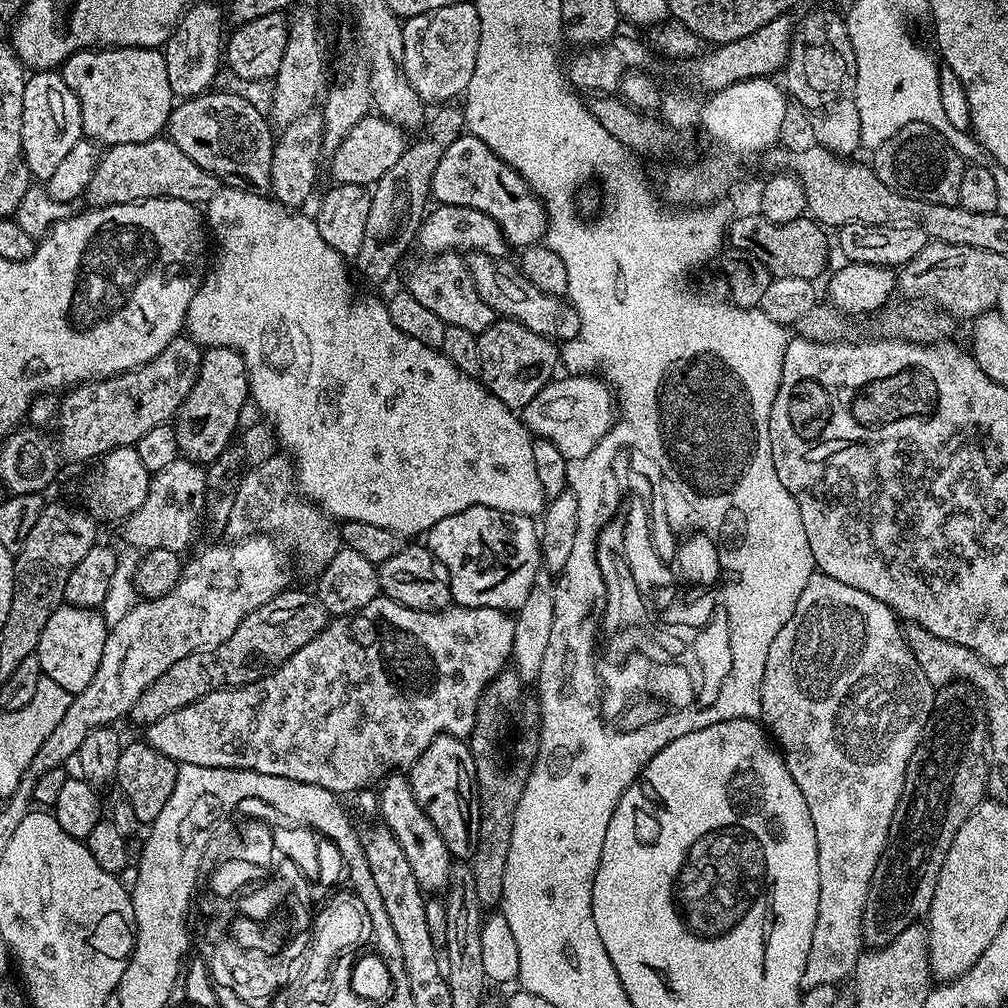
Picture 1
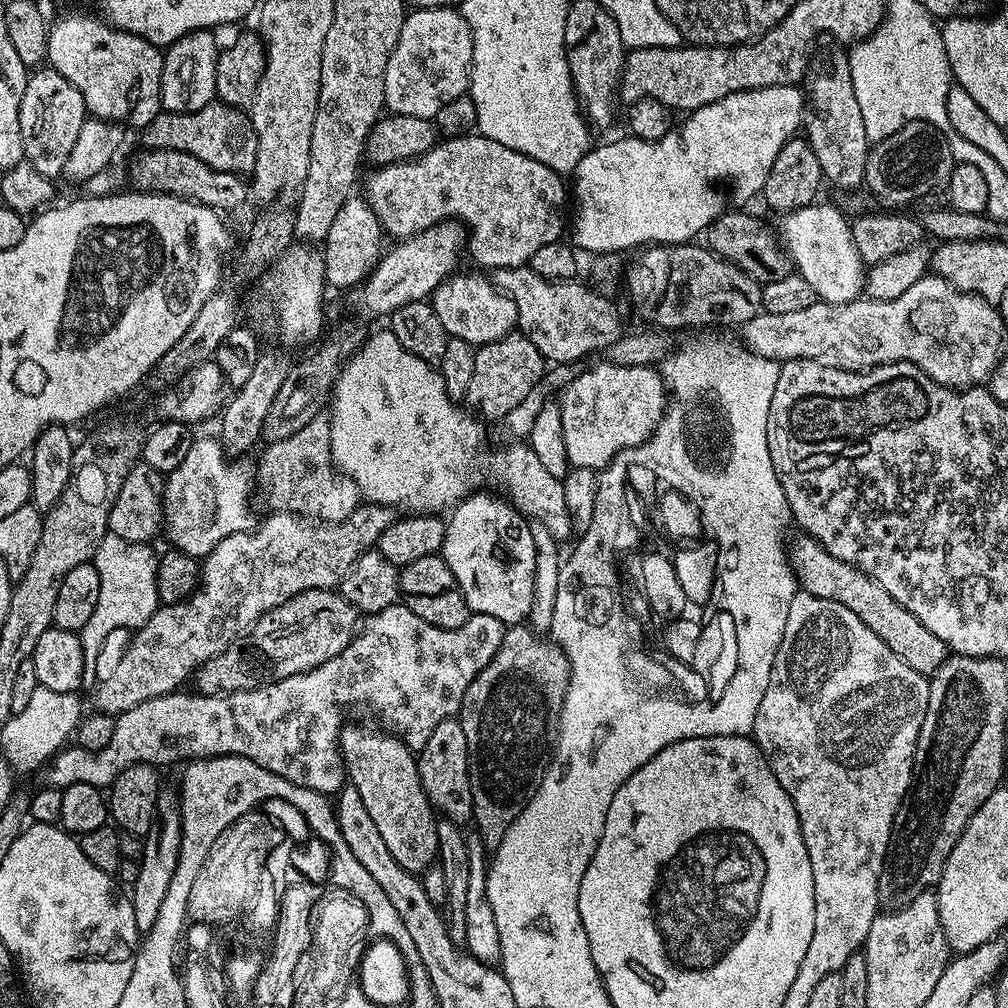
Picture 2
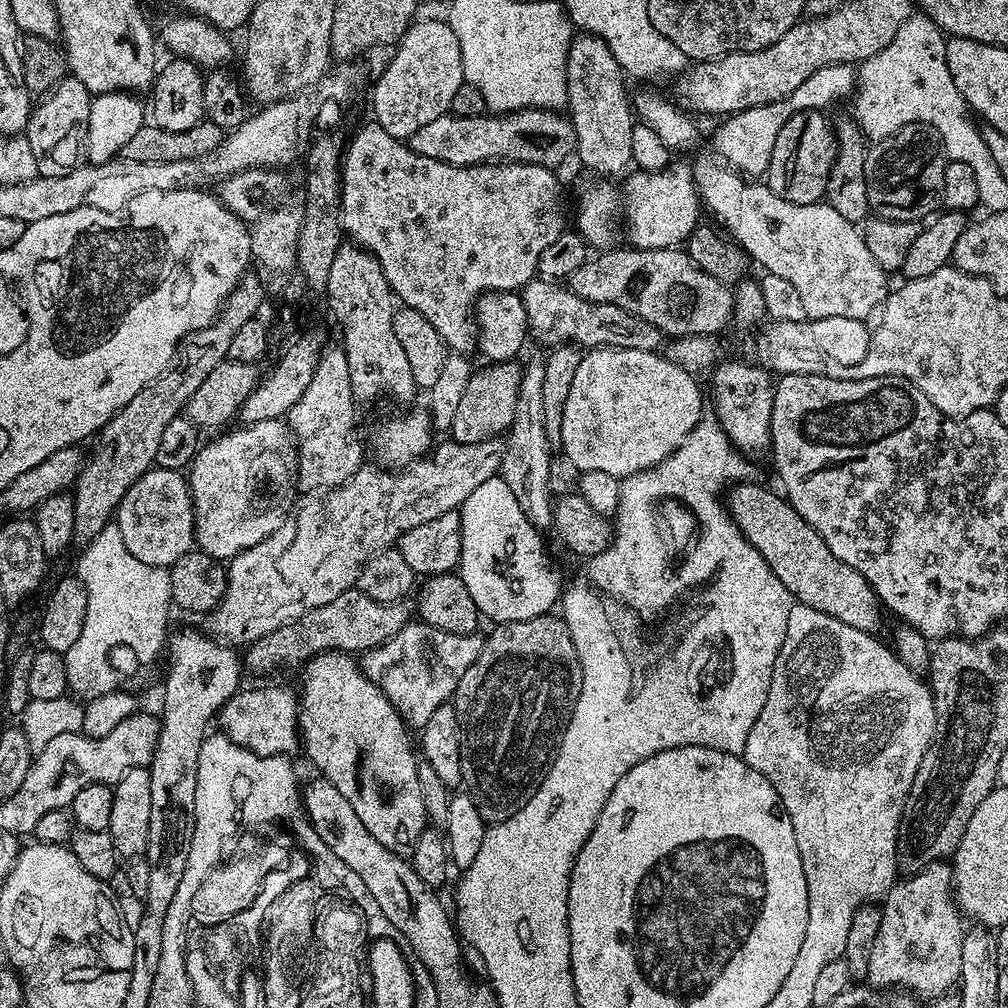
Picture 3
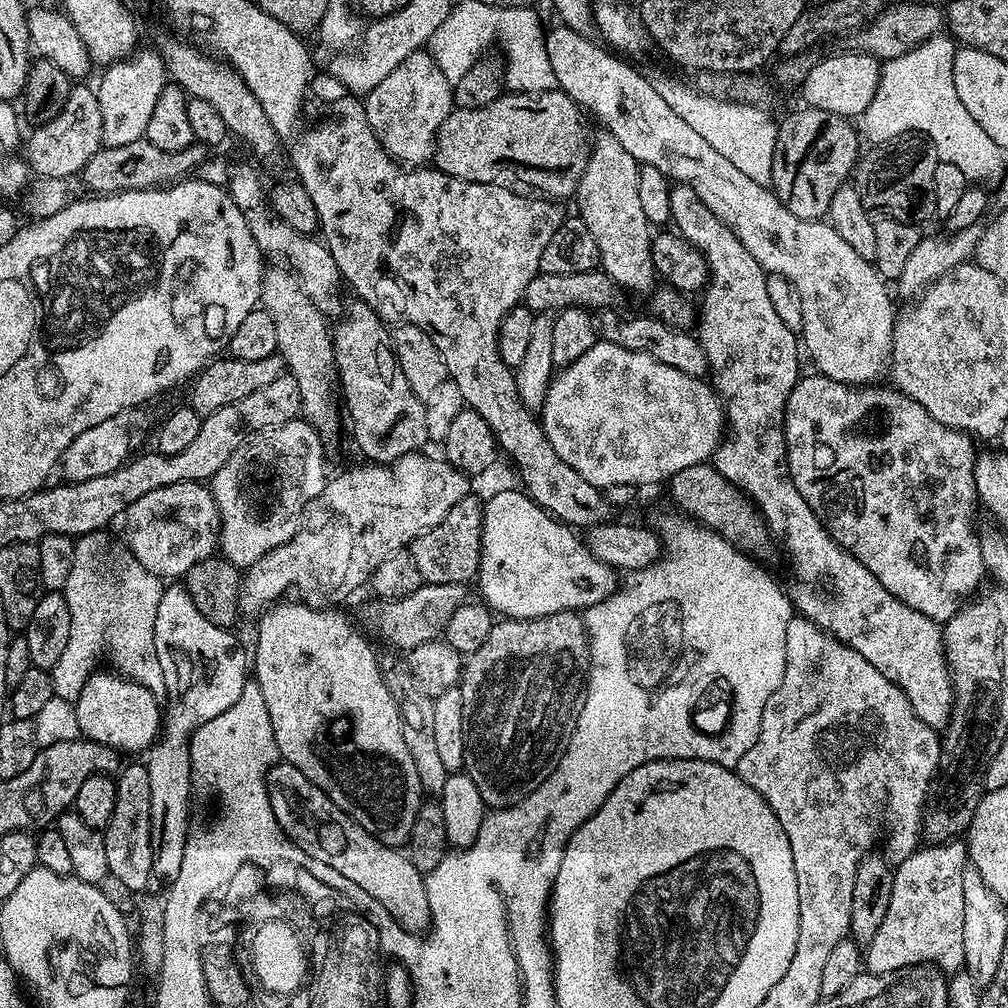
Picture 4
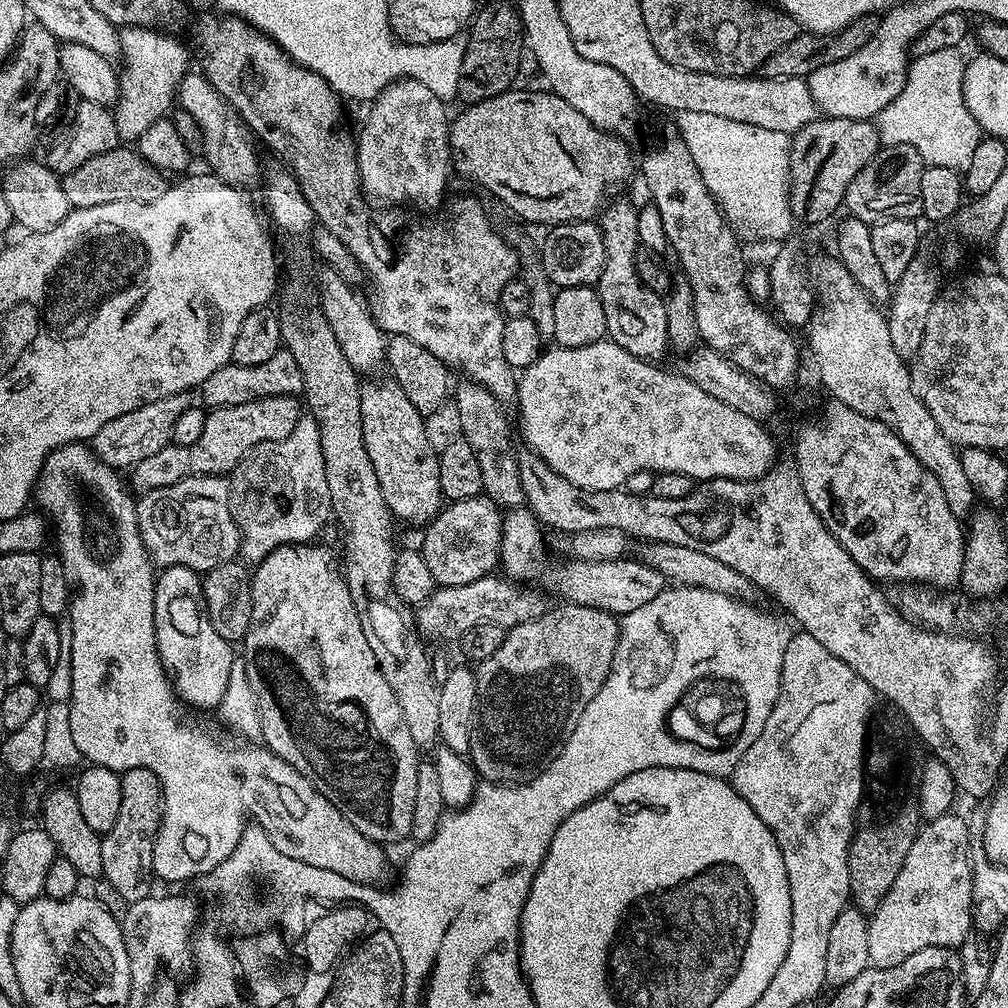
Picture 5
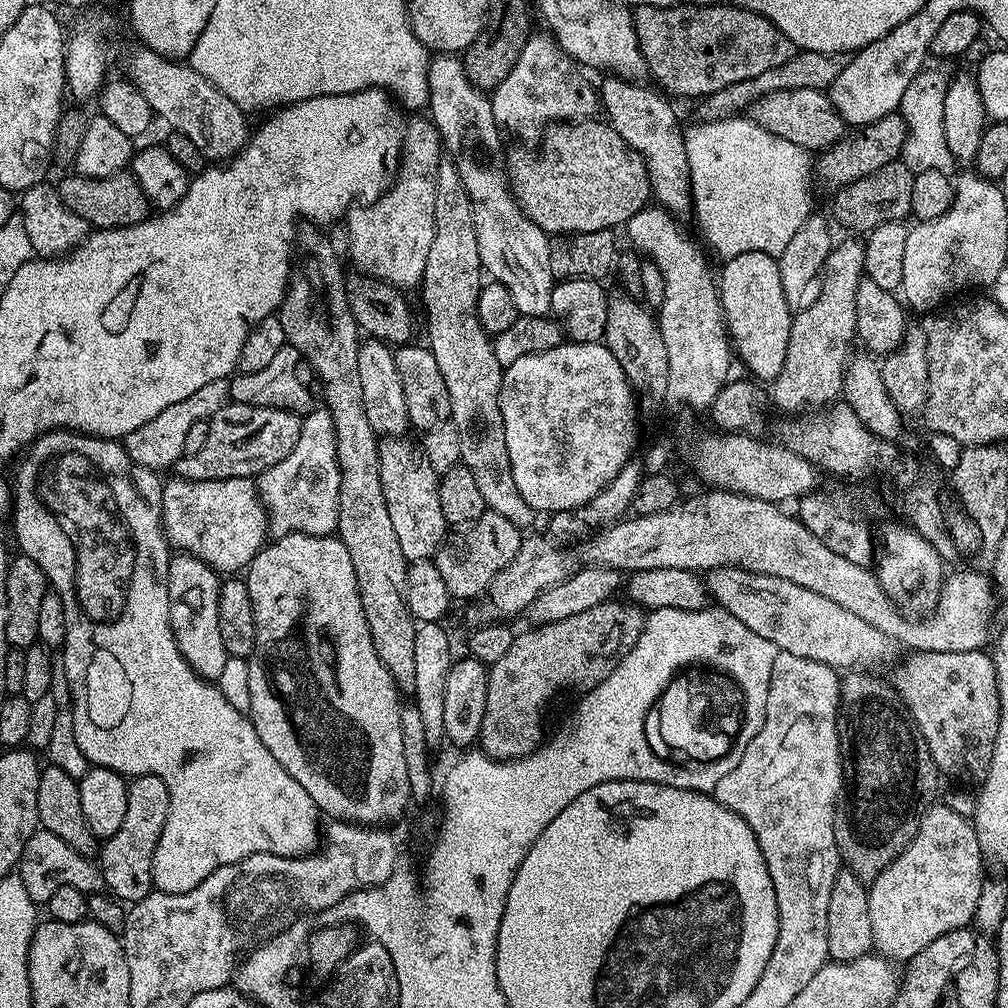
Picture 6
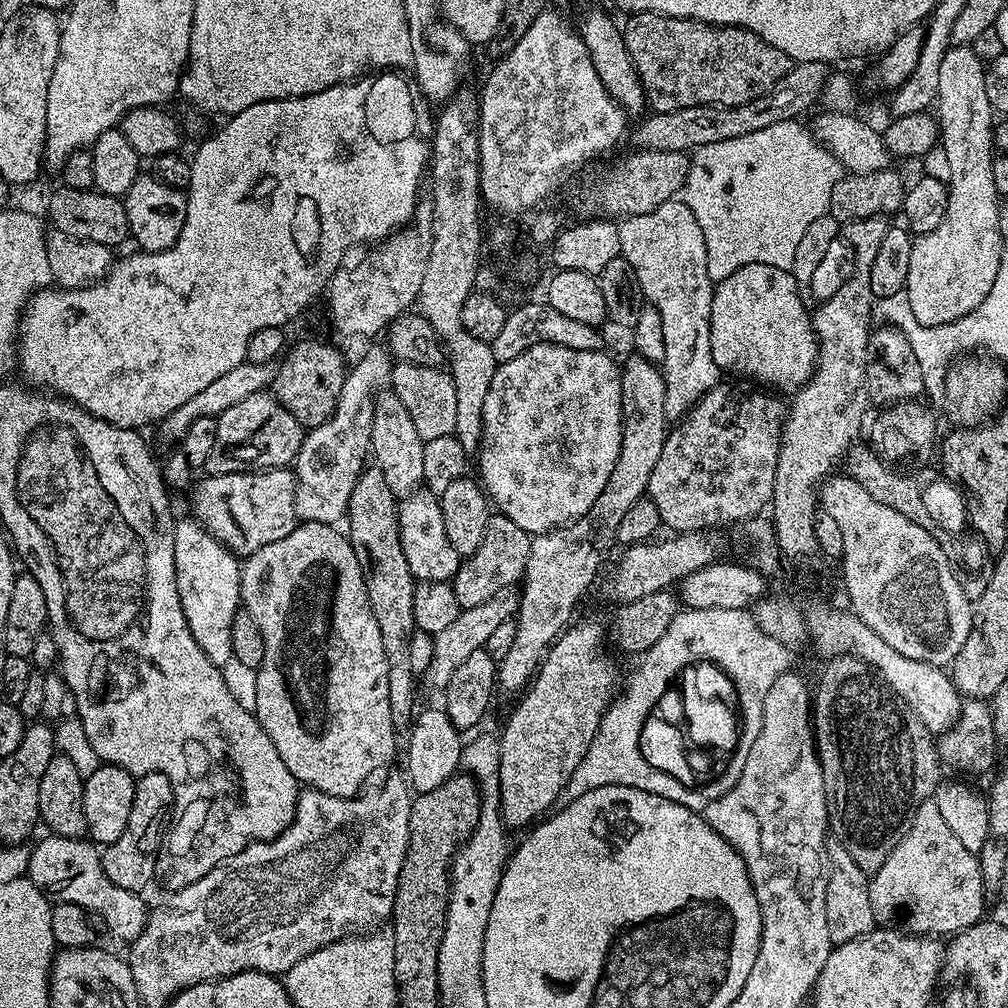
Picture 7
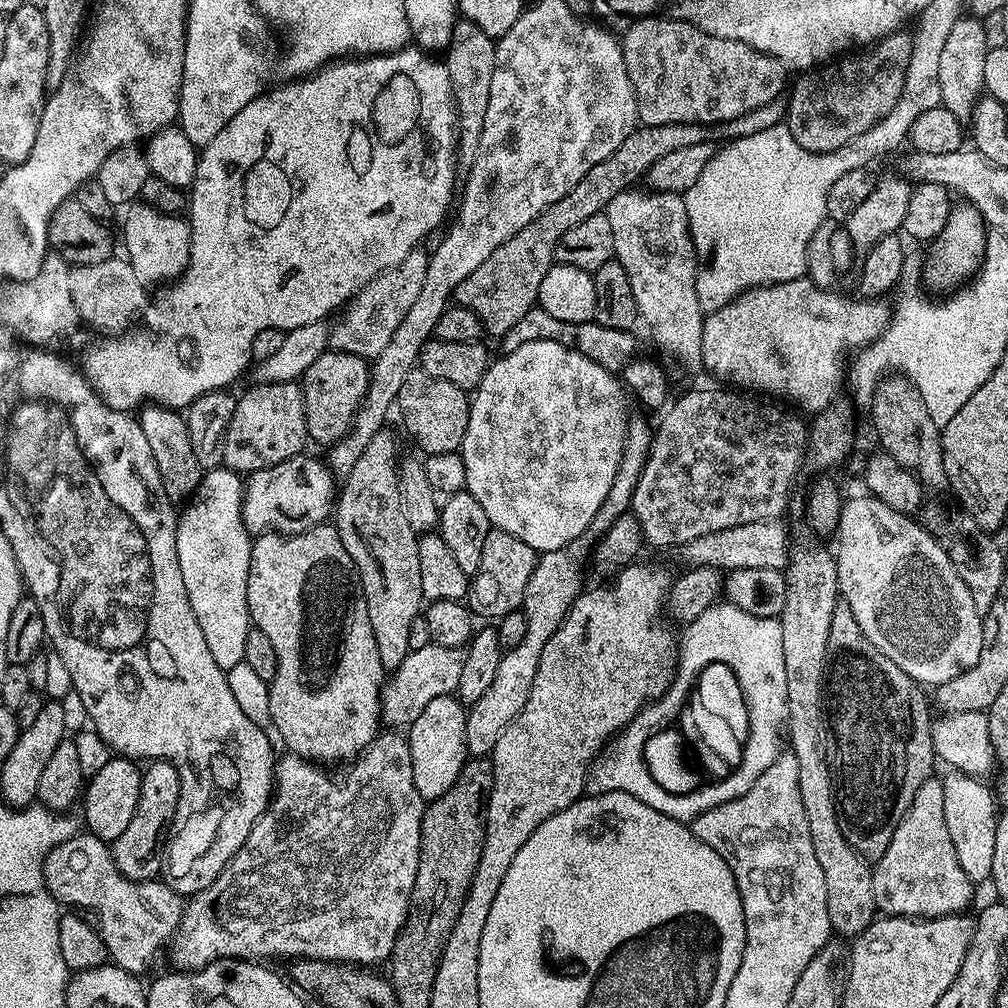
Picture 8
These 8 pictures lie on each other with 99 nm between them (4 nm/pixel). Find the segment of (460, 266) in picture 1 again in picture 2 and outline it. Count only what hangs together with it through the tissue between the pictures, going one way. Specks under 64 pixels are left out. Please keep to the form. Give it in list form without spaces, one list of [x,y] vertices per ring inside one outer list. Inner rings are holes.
[[[453,274],[447,280],[443,280],[432,291],[430,297],[434,314],[438,314],[438,322],[442,322],[449,337],[473,346],[479,346],[498,342],[503,336],[513,335],[517,322],[516,307],[511,298],[505,292],[500,291],[487,275],[460,275]]]

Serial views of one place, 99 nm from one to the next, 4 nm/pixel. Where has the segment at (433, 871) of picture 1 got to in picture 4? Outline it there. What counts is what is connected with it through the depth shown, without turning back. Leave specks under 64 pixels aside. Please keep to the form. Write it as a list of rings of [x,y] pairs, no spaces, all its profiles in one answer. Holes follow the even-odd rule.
[[[292,598],[281,599],[279,602],[265,608],[263,612],[259,613],[257,620],[260,621],[258,621],[256,624],[256,656],[254,652],[254,679],[256,681],[256,685],[259,686],[259,688],[262,690],[262,699],[266,701],[266,710],[270,714],[270,722],[274,726],[274,738],[276,739],[276,745],[280,751],[280,760],[283,761],[283,763],[294,766],[298,770],[302,770],[302,774],[306,774],[306,778],[310,778],[310,782],[314,782],[314,786],[318,786],[318,790],[322,790],[324,793],[326,793],[326,795],[328,795],[330,802],[334,802],[334,806],[338,806],[350,818],[354,818],[354,822],[358,822],[358,826],[362,826],[374,838],[378,838],[384,844],[389,844],[392,848],[400,848],[401,846],[407,845],[408,843],[408,839],[410,838],[410,830],[414,830],[414,818],[418,814],[418,810],[420,809],[422,803],[422,791],[420,788],[420,782],[418,780],[417,767],[414,766],[414,762],[410,758],[410,749],[406,747],[406,742],[402,739],[402,726],[400,725],[398,706],[394,702],[394,698],[390,694],[390,690],[384,681],[381,661],[379,659],[376,661],[376,652],[371,648],[370,645],[368,645],[367,638],[369,639],[369,637],[365,635],[363,631],[360,633],[359,630],[356,629],[354,625],[352,625],[351,618],[348,617],[346,613],[340,611],[344,610],[337,610],[335,607],[312,608],[309,606],[309,604],[297,602]]]

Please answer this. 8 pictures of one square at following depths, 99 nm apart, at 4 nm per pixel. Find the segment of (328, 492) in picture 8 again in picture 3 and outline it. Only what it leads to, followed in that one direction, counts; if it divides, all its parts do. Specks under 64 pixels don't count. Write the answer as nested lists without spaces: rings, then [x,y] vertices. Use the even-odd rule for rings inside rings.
[[[149,468],[134,486],[126,490],[114,517],[126,550],[148,566],[169,569],[182,554],[193,551],[196,542],[192,495],[183,471],[174,468]]]

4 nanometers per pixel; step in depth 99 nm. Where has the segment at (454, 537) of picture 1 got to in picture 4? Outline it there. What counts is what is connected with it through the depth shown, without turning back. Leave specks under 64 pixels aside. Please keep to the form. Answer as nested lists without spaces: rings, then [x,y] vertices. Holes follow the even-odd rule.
[[[504,488],[501,492],[493,494],[489,500],[483,501],[484,517],[480,523],[480,571],[478,573],[478,585],[480,584],[479,599],[492,609],[493,613],[499,614],[501,617],[509,620],[533,620],[534,618],[542,618],[550,614],[558,614],[559,612],[574,612],[577,610],[587,610],[592,604],[608,600],[618,591],[618,580],[616,584],[617,569],[611,568],[606,562],[598,562],[598,558],[594,558],[594,554],[590,554],[587,543],[583,539],[580,540],[575,531],[569,525],[561,524],[555,516],[539,508],[533,502],[532,497],[527,492],[516,488]]]

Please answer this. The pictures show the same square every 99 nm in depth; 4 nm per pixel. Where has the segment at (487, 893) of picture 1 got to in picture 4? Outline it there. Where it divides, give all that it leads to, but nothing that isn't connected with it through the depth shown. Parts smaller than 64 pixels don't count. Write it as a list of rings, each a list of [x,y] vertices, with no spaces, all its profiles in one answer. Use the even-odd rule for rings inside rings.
[[[579,611],[559,612],[533,620],[495,621],[482,646],[463,661],[458,685],[464,715],[464,766],[489,809],[522,802],[558,766],[582,710],[582,690],[588,686],[588,632]]]

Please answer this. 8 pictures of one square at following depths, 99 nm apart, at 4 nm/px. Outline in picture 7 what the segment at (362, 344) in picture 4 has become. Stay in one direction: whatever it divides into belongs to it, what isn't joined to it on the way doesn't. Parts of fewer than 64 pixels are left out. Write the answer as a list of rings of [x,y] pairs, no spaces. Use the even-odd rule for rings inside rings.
[[[417,490],[412,496],[405,496],[398,504],[398,526],[402,554],[406,554],[406,566],[410,566],[410,574],[417,582],[430,580],[451,581],[461,566],[462,558],[454,546],[450,546],[450,538],[446,538],[446,525],[442,523],[440,501],[427,490]]]

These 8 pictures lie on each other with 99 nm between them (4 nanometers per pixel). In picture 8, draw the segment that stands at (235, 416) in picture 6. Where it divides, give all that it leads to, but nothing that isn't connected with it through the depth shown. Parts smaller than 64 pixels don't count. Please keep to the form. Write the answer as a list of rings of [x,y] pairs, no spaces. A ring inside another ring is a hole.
[[[293,382],[291,384],[258,384],[253,383],[252,389],[243,397],[242,395],[236,401],[236,409],[234,410],[234,418],[230,418],[230,430],[228,431],[228,437],[224,443],[224,462],[223,467],[229,468],[232,472],[238,472],[241,474],[251,474],[262,470],[263,468],[269,468],[274,466],[278,462],[286,462],[286,458],[294,458],[301,455],[305,451],[304,444],[309,443],[308,439],[308,423],[304,417],[304,390],[299,383]]]

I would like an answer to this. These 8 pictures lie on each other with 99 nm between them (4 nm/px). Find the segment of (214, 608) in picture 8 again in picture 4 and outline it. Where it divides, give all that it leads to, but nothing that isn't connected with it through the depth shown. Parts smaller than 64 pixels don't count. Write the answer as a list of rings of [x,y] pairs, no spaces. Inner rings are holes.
[[[183,586],[165,587],[158,605],[157,617],[154,621],[154,643],[158,650],[163,677],[166,682],[168,701],[162,712],[160,731],[151,748],[147,749],[146,767],[150,774],[150,846],[154,857],[154,872],[164,882],[170,882],[178,874],[180,855],[186,850],[190,839],[188,832],[188,807],[192,804],[192,794],[188,791],[190,781],[190,742],[194,730],[210,718],[218,718],[225,710],[230,710],[234,702],[238,702],[242,694],[242,686],[250,678],[250,656],[244,653],[242,645],[236,641],[235,631],[214,626],[210,618],[202,618],[198,606],[194,606],[194,598]]]

